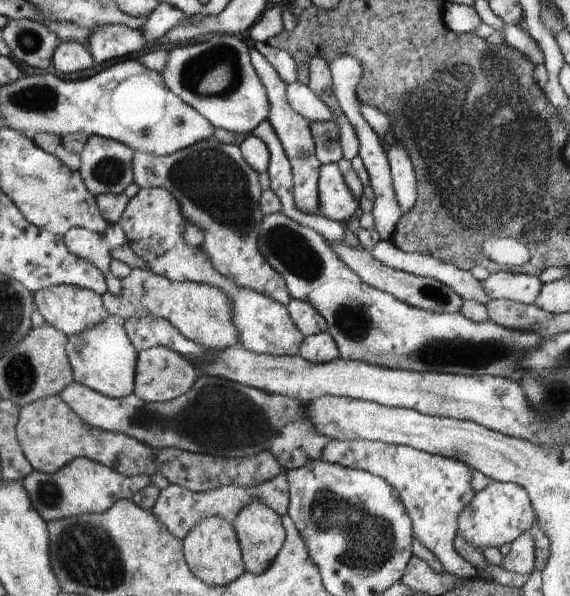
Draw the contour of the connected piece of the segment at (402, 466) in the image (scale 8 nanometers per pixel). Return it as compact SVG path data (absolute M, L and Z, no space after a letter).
M332 439L325 446L321 459L330 464L336 463L382 477L382 480L397 490L402 500L406 500L406 508L410 508L410 516L414 516L414 538L430 549L441 568L460 580L476 578L472 566L453 547L457 518L476 494L470 487L472 469L467 464L440 455L431 455L406 445L367 440Z

